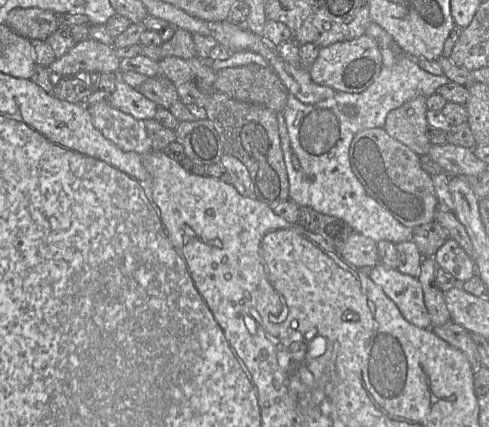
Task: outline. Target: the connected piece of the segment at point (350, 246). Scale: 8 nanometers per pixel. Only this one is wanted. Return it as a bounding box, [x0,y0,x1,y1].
[338,232,379,268]

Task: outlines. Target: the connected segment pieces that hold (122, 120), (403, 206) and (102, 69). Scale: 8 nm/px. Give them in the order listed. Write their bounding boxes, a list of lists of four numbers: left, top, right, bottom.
[[86,103,153,153],[349,128,439,228],[48,38,120,87]]

